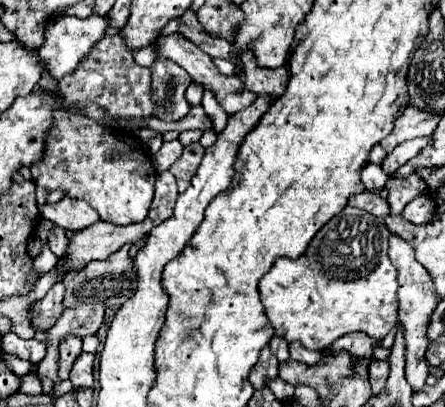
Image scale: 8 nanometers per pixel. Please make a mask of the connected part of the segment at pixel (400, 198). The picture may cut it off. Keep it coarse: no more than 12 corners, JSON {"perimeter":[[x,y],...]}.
{"perimeter":[[418,174],[388,178],[390,214],[400,216],[404,206],[426,192]]}

